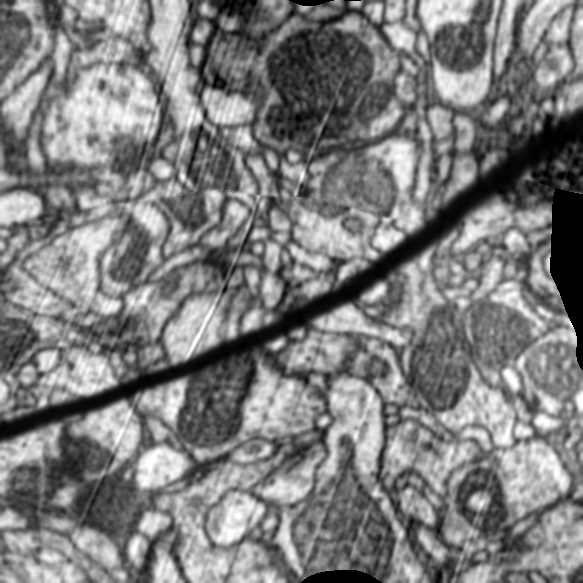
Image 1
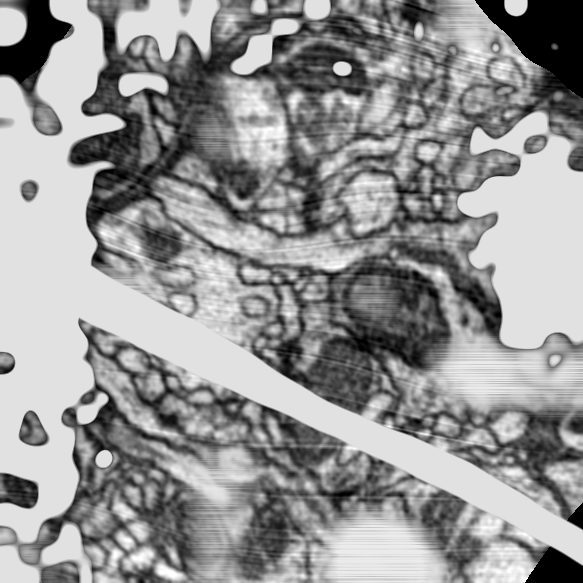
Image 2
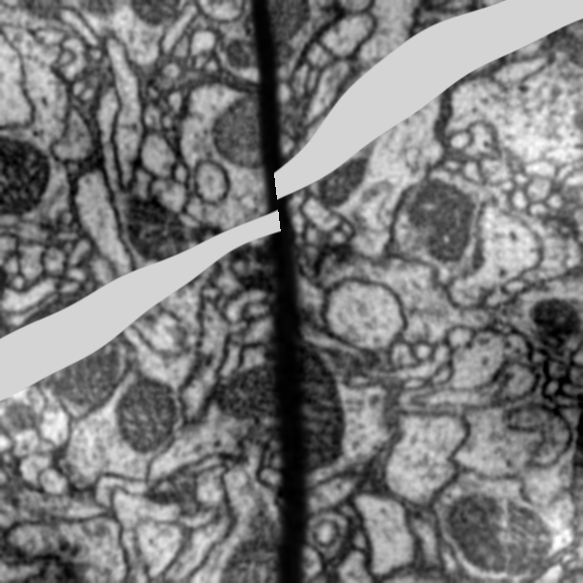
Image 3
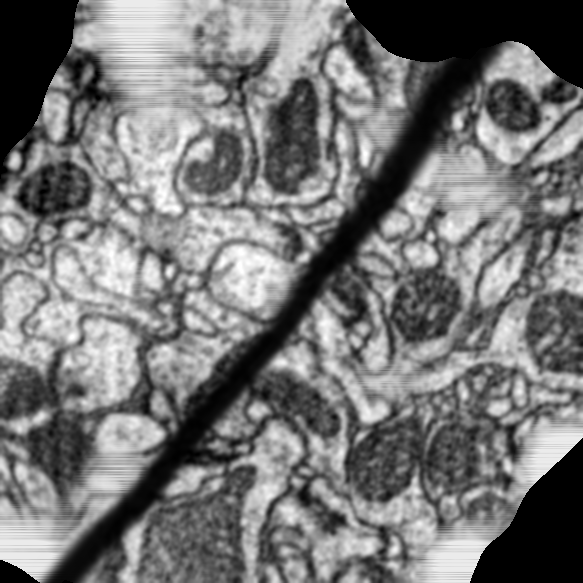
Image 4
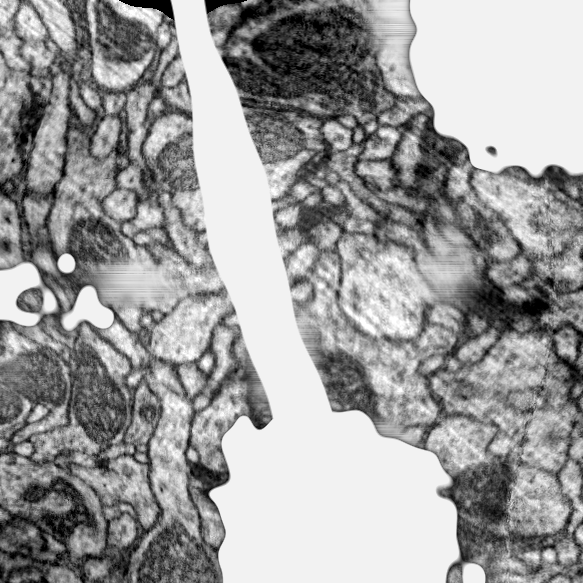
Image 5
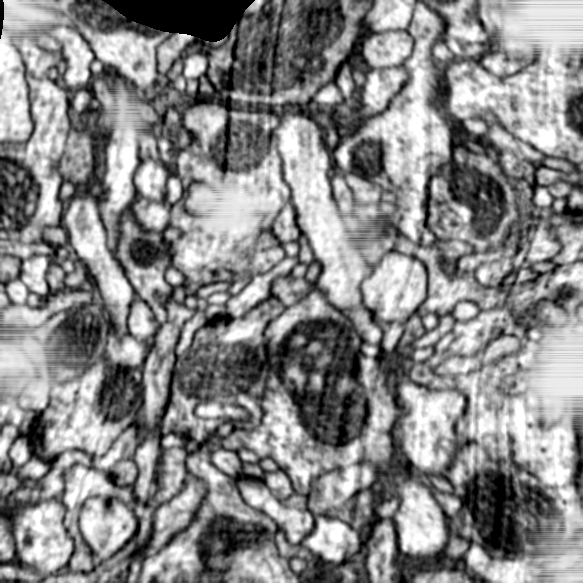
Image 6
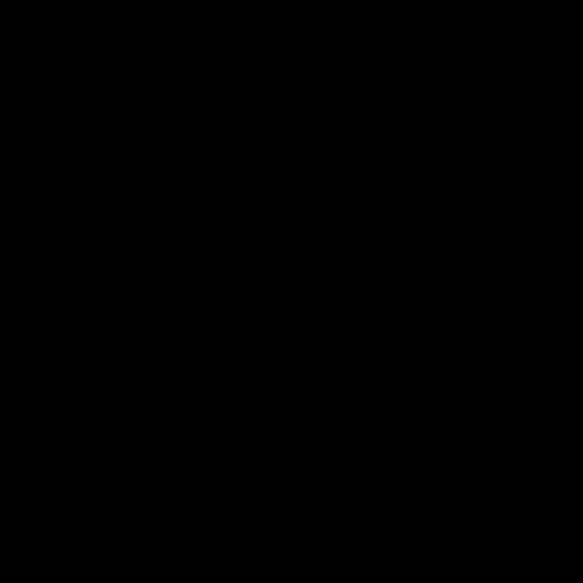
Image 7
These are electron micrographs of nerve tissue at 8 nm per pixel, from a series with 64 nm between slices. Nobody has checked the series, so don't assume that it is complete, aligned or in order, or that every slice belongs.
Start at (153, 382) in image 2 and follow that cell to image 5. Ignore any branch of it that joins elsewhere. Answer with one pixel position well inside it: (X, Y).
(121, 204)

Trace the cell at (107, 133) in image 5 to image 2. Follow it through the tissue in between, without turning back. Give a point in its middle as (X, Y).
(133, 360)

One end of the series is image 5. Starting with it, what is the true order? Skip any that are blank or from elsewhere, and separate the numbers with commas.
5, 1, 4, 3, 6, 2

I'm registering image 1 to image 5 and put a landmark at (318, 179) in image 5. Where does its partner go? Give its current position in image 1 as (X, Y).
(276, 225)

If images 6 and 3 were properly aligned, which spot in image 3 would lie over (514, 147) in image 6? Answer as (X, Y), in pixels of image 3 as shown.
(497, 155)

